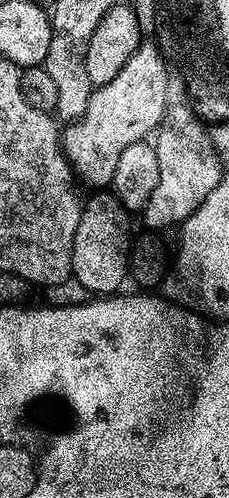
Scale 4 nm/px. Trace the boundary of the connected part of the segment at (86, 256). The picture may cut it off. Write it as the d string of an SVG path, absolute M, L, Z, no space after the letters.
M103 189L90 200L84 202L81 221L73 237L71 254L71 274L74 282L79 282L95 297L110 297L120 290L119 287L129 275L129 256L133 235L127 232L129 212L123 202L110 190Z

